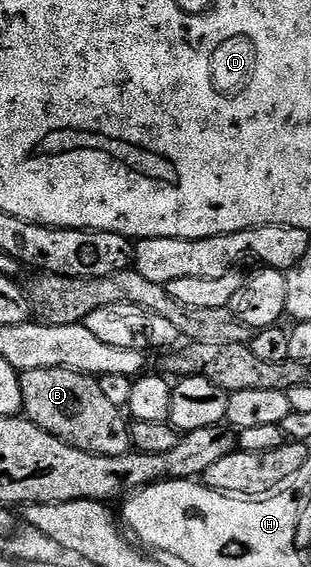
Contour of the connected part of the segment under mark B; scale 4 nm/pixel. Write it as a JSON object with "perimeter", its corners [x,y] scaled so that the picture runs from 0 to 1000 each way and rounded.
{"perimeter":[[[154,649],[64,658],[74,727],[103,748],[141,751],[151,765],[296,804],[412,804],[418,743],[318,688],[318,668],[212,649]]]}

